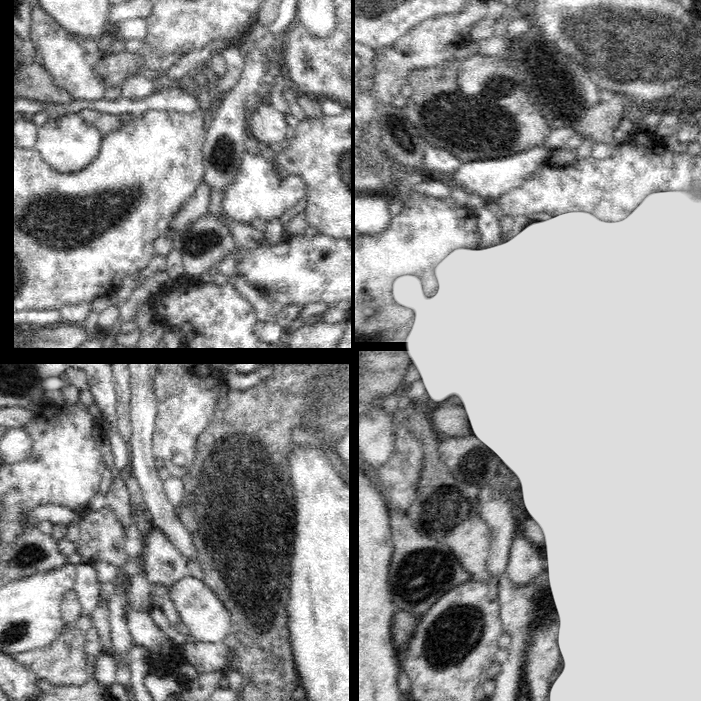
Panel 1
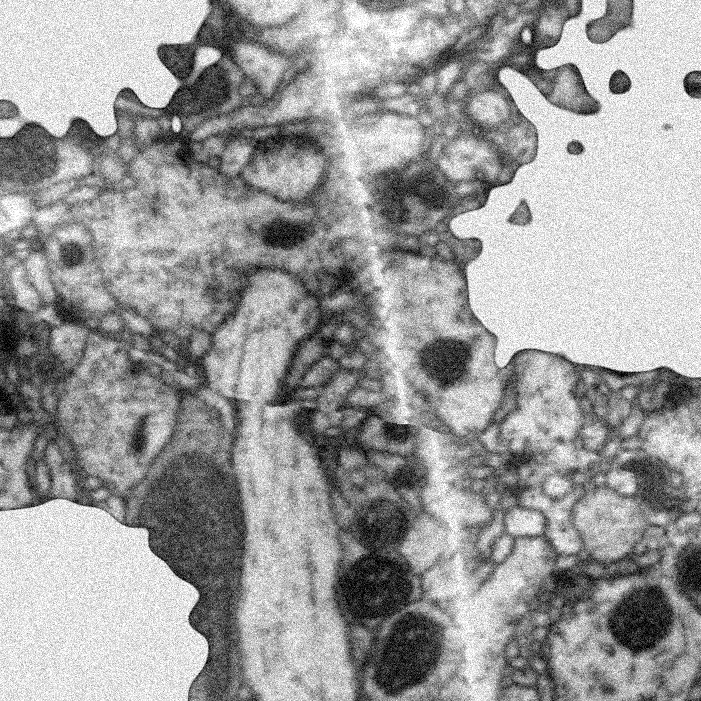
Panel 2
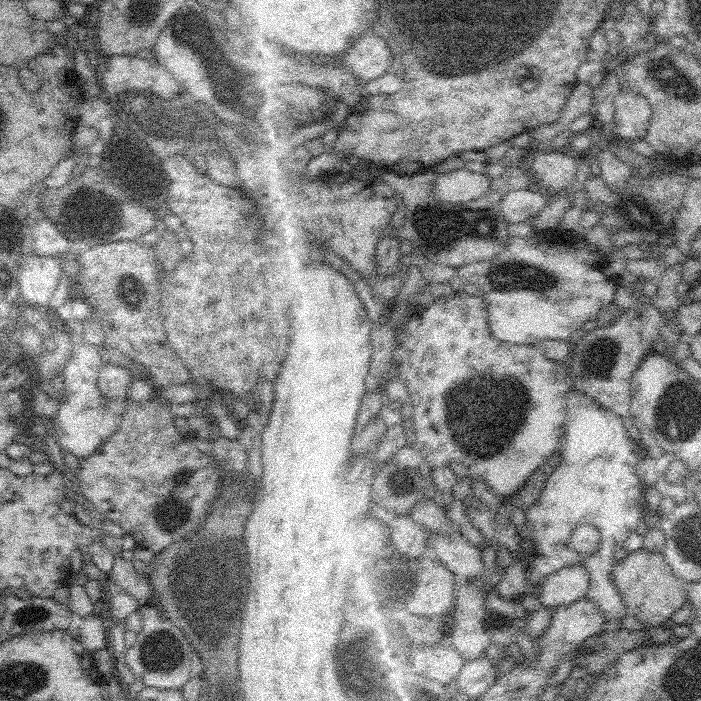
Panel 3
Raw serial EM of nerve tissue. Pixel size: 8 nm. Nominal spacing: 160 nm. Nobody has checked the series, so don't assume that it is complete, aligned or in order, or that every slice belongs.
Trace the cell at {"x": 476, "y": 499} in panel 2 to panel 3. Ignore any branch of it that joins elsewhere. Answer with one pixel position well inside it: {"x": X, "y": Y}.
{"x": 453, "y": 550}

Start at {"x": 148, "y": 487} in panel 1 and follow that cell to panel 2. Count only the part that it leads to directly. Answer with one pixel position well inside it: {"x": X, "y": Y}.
{"x": 67, "y": 341}

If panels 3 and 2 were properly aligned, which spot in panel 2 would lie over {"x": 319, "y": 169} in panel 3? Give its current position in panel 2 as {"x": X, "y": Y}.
{"x": 264, "y": 134}

